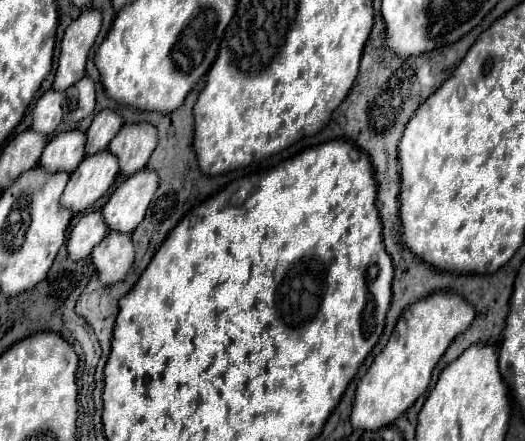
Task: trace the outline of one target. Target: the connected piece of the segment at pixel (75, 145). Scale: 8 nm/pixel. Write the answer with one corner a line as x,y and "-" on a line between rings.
79,129
63,131
55,135
41,155
41,167
45,171
71,173
85,157
85,133

